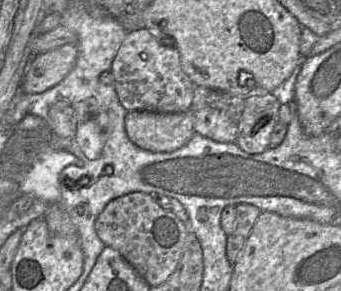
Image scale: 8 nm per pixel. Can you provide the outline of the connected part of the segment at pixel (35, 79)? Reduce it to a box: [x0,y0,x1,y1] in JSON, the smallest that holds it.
[20,44,78,94]

